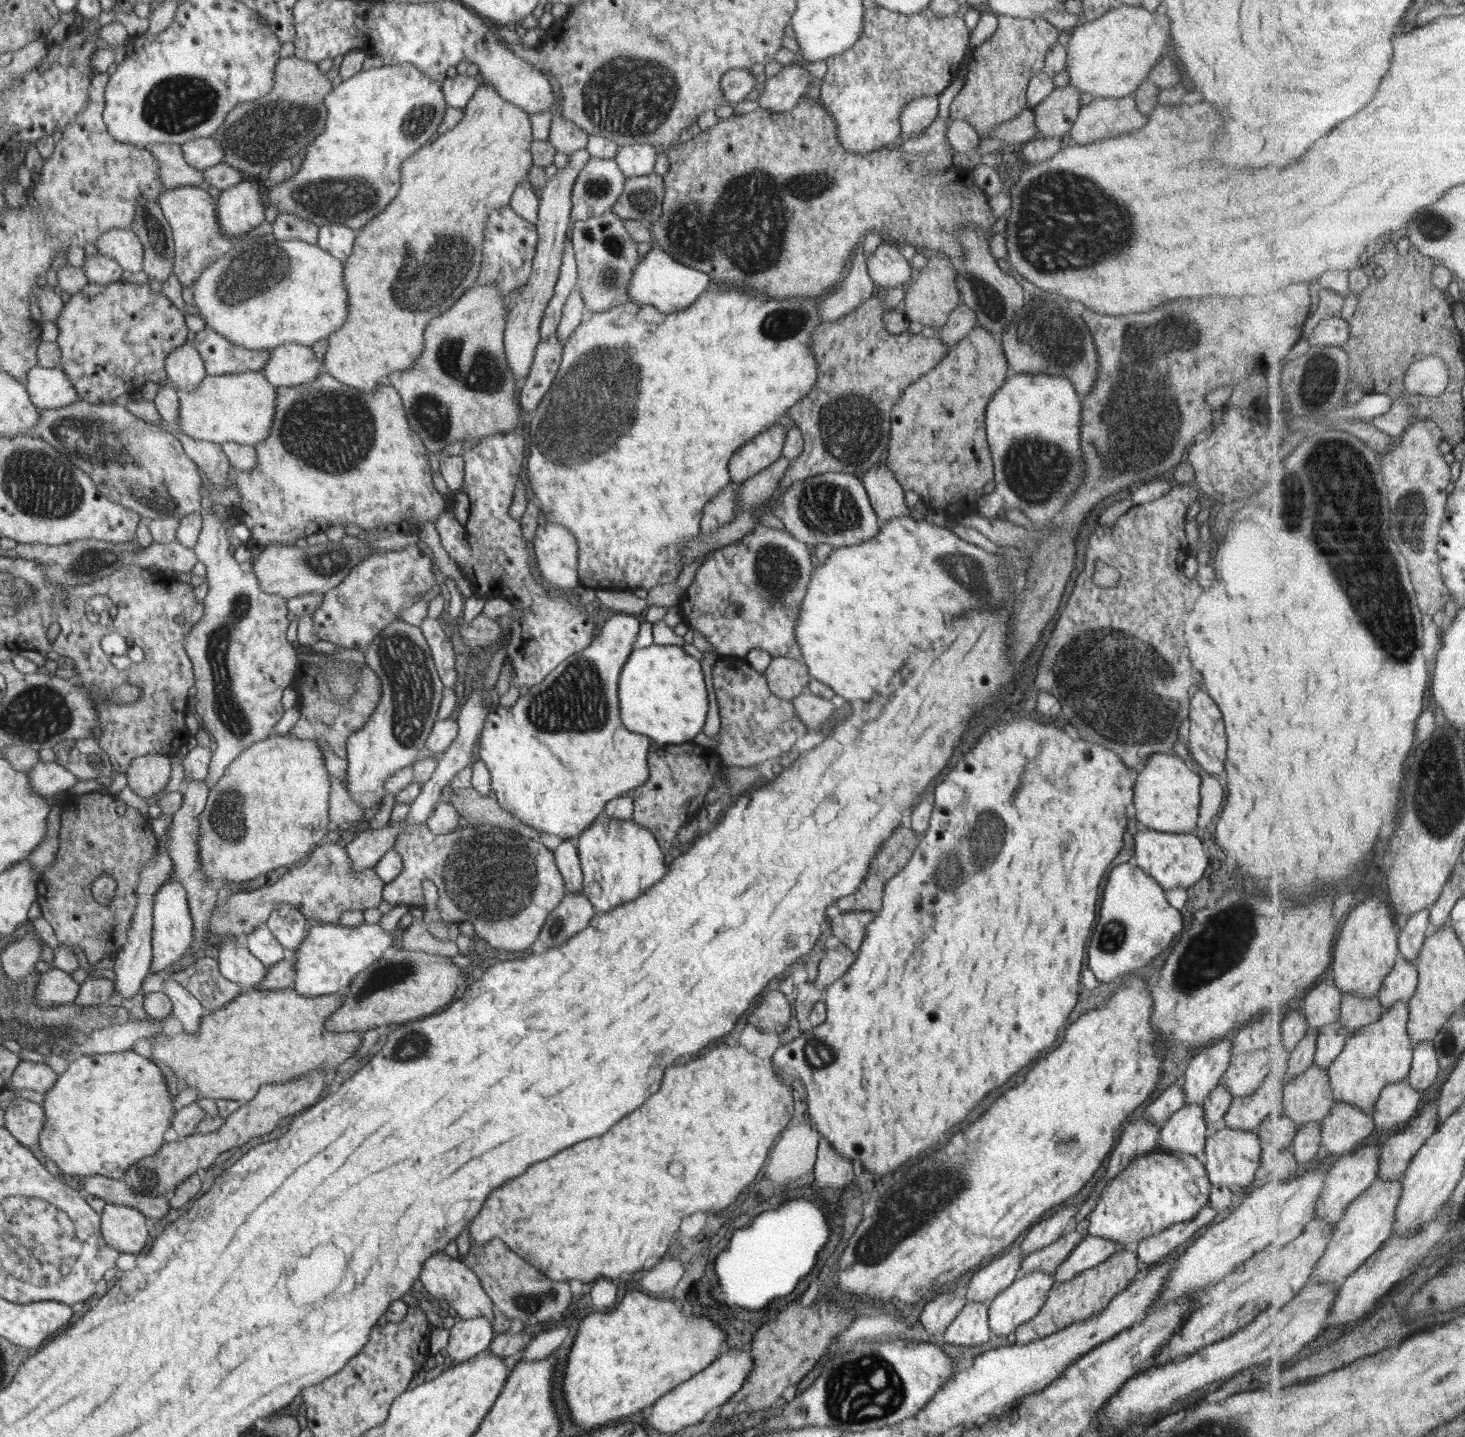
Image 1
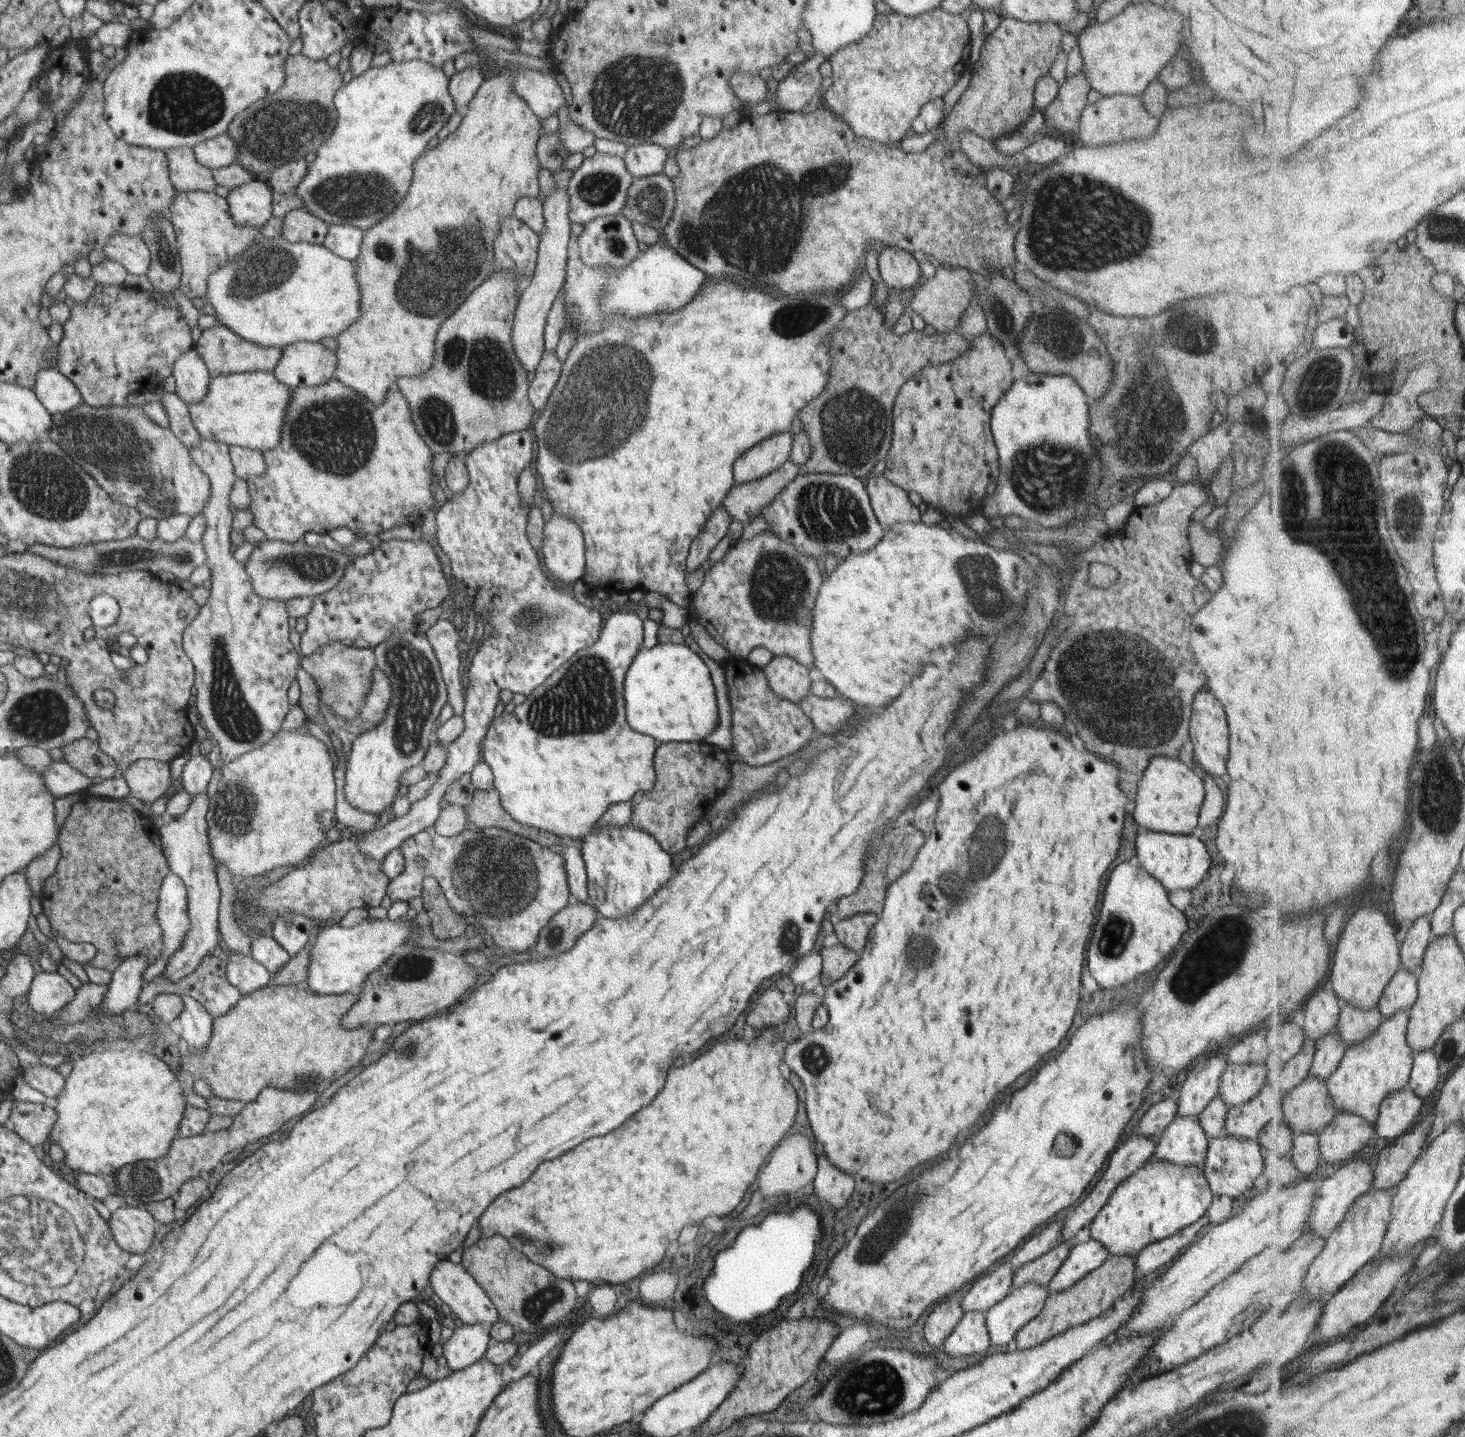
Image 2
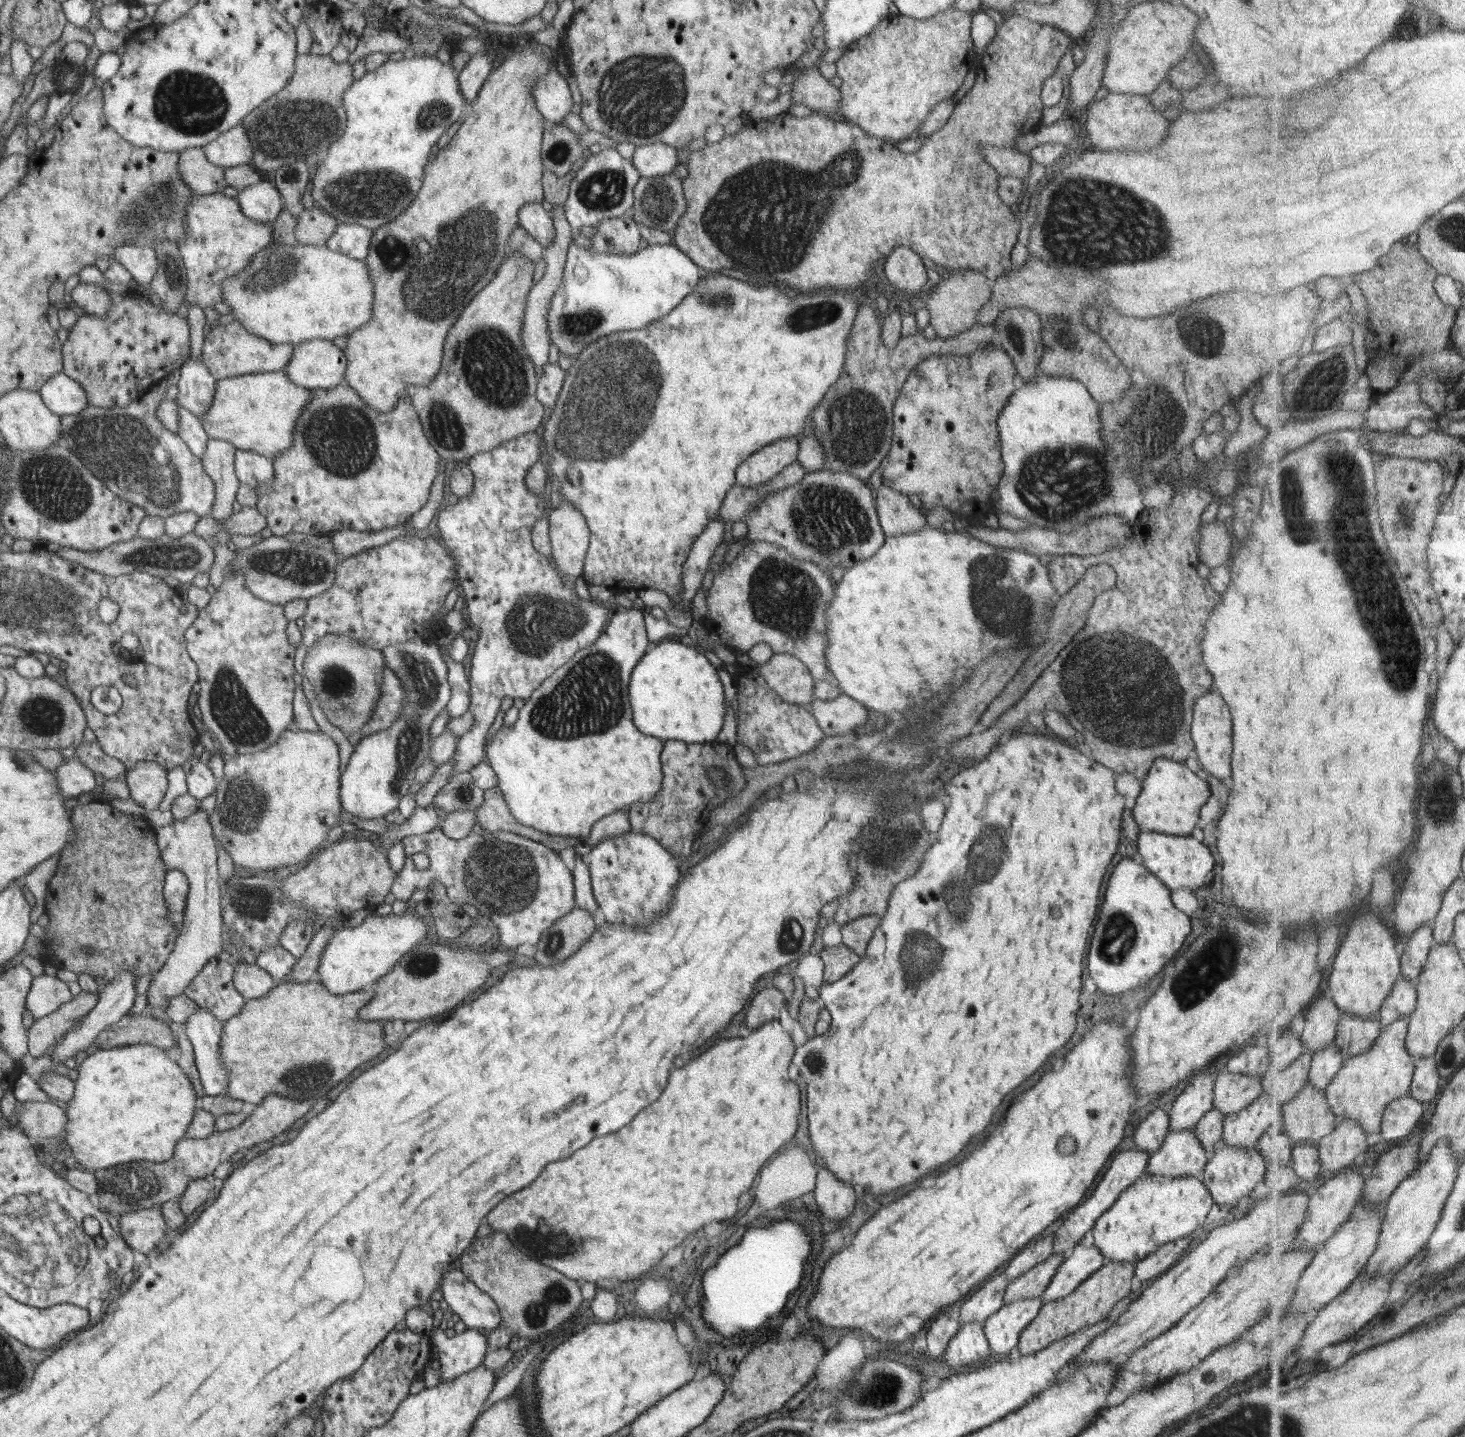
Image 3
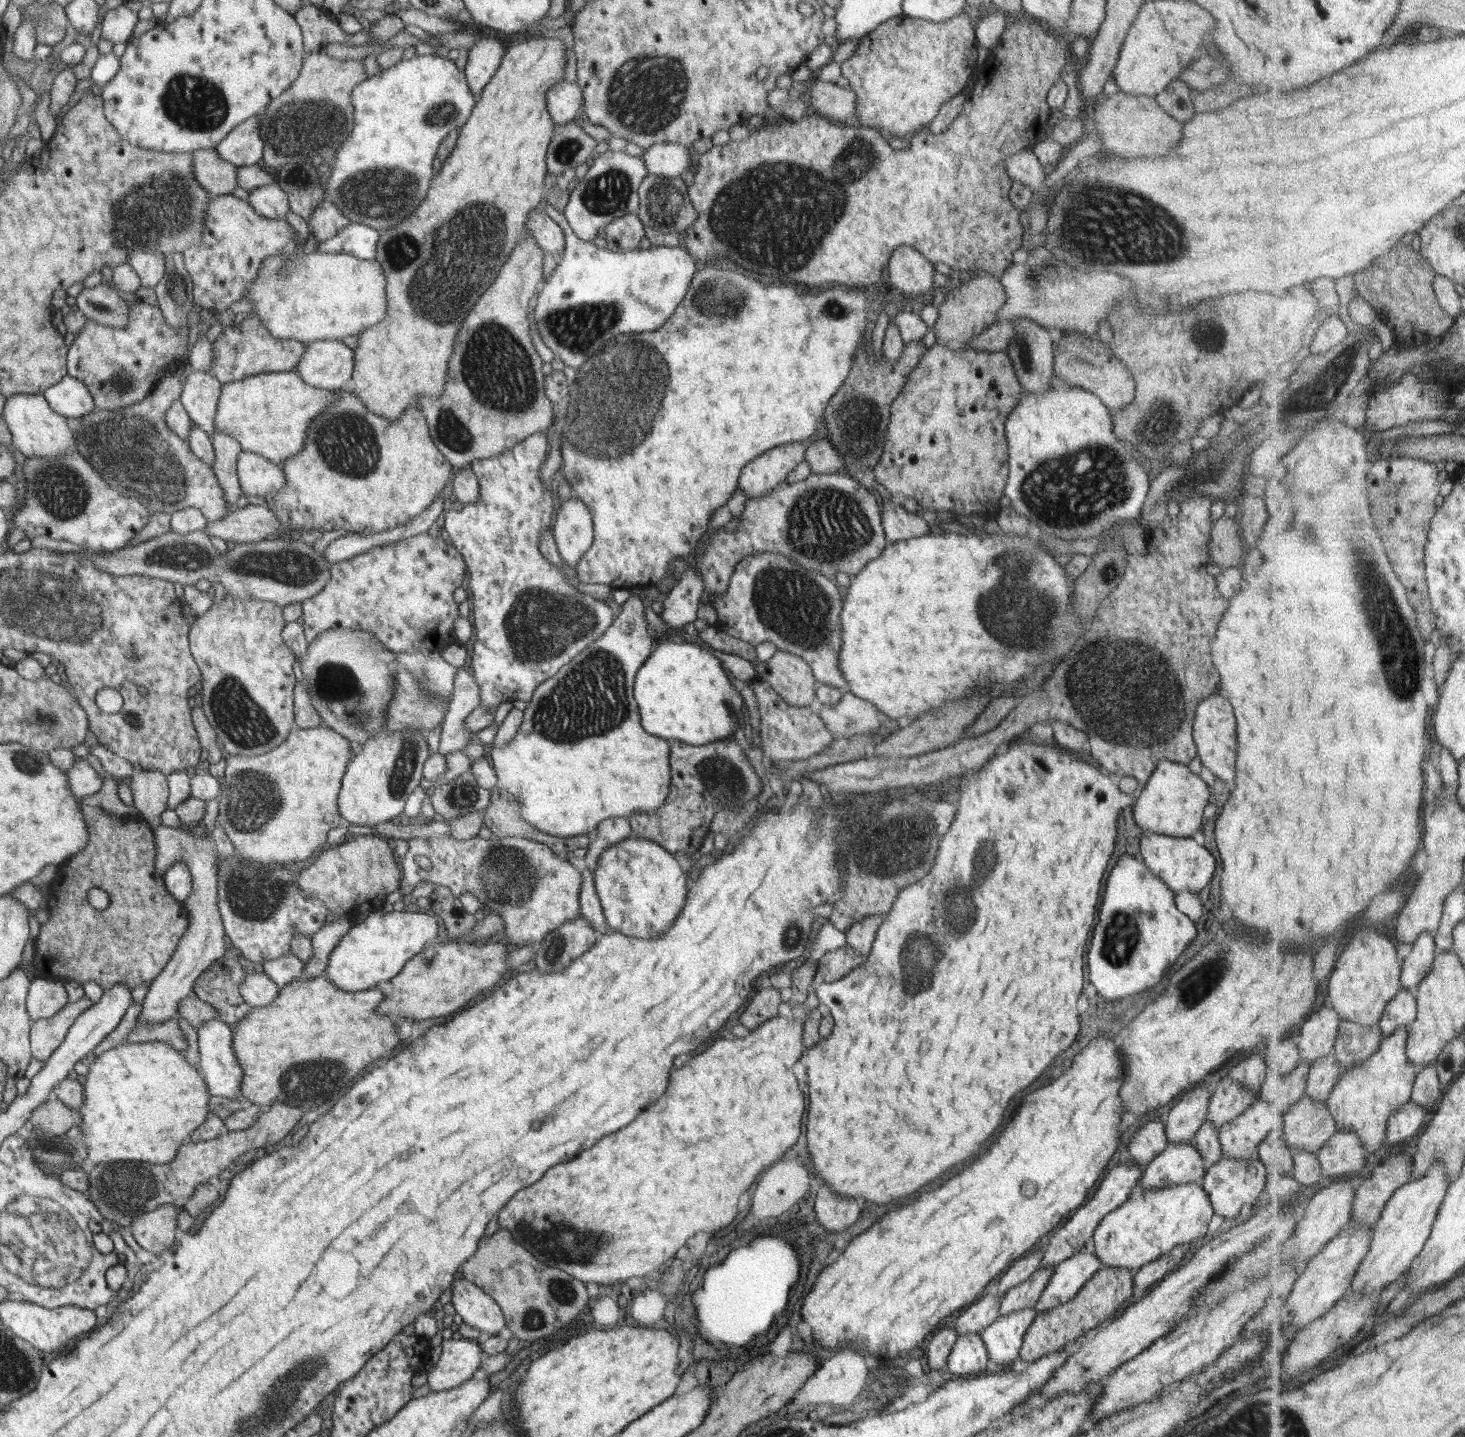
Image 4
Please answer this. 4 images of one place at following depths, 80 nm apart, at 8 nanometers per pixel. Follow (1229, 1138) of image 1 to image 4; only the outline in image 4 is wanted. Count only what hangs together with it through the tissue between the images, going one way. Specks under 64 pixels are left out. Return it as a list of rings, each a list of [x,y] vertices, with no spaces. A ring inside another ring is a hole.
[[[1223,1157],[1214,1166],[1211,1166],[1200,1182],[1211,1202],[1213,1212],[1240,1221],[1251,1212],[1260,1202],[1263,1202],[1264,1190],[1267,1180],[1264,1164],[1256,1158],[1242,1160],[1241,1158]]]

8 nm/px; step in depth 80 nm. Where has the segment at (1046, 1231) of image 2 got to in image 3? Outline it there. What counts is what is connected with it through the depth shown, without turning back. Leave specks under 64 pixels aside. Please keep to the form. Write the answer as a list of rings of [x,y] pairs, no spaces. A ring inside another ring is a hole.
[[[1056,1234],[1036,1241],[1030,1246],[1025,1246],[1016,1254],[1003,1270],[1007,1281],[1010,1282],[1018,1276],[1022,1276],[1026,1271],[1034,1268],[1034,1265],[1042,1263],[1053,1252],[1053,1240]]]

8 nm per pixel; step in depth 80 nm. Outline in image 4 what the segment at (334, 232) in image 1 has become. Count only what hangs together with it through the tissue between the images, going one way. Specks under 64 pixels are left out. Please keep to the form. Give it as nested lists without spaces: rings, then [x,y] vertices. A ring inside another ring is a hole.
[[[351,223],[334,238],[325,240],[318,249],[330,254],[351,254],[356,258],[372,260],[376,258],[379,238],[380,231],[364,224]]]

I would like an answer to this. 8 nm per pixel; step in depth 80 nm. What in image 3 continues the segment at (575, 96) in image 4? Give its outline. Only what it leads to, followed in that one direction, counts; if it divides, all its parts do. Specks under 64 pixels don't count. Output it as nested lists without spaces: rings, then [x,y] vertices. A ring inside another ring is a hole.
[[[556,70],[541,76],[533,84],[536,108],[546,120],[562,122],[574,106],[575,89]]]

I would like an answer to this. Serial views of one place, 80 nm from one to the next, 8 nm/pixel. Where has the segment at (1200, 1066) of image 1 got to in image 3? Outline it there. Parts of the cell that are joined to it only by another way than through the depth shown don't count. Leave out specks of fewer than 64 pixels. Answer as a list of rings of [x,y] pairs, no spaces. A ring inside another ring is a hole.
[[[1215,1063],[1209,1067],[1197,1072],[1172,1103],[1169,1131],[1195,1129],[1198,1120],[1213,1108],[1214,1083],[1223,1066],[1222,1063]],[[1209,1067],[1213,1068],[1212,1075],[1208,1071]]]

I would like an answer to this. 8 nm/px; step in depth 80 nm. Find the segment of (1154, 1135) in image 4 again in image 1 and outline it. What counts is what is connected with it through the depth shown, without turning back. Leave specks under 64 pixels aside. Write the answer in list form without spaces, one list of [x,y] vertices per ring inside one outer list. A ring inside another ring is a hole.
[[[1173,1083],[1147,1107],[1144,1118],[1148,1120],[1148,1123],[1158,1125],[1161,1128],[1170,1119],[1170,1116],[1184,1105],[1185,1094],[1183,1088]]]

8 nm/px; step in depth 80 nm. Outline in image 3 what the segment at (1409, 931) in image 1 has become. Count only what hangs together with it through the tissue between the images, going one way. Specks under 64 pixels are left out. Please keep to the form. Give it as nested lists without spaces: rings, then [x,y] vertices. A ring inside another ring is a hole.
[[[1434,925],[1424,926],[1412,934],[1403,954],[1405,976],[1417,982],[1430,962],[1431,952],[1440,944],[1436,938]]]

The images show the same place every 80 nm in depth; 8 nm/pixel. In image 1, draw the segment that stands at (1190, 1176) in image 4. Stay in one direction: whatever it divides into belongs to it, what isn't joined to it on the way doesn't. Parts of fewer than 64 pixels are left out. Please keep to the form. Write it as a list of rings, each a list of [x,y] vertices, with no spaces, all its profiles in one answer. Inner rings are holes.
[[[1185,1104],[1161,1127],[1157,1149],[1163,1152],[1191,1154],[1205,1161],[1205,1142],[1211,1133],[1200,1104]]]

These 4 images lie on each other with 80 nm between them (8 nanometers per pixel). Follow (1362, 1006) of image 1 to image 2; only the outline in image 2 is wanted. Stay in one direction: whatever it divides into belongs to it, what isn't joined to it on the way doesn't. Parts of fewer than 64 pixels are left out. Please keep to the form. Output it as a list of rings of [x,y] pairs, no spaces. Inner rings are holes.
[[[1346,1002],[1339,1030],[1350,1048],[1372,1038],[1387,1019],[1387,1016],[1379,1008],[1366,1010],[1354,1006],[1351,1002]]]

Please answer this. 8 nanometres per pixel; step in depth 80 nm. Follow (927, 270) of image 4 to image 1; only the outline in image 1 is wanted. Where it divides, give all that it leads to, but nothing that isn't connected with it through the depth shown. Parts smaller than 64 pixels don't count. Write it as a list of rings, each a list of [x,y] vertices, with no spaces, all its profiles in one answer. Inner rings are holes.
[[[887,242],[878,245],[876,251],[868,257],[867,269],[874,286],[897,287],[910,284],[913,278],[912,266],[901,248]]]

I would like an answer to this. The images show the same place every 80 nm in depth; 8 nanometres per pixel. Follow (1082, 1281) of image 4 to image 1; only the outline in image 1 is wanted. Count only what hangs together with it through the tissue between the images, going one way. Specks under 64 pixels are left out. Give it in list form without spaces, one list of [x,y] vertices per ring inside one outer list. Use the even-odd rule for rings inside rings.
[[[1087,1234],[1071,1250],[1064,1263],[1056,1268],[1053,1279],[1056,1283],[1066,1282],[1082,1271],[1098,1266],[1121,1249],[1117,1242]]]

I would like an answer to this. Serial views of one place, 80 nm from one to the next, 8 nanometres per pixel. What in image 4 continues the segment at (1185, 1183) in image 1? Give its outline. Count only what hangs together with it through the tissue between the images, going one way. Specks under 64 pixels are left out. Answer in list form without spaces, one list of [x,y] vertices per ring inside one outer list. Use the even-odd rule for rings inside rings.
[[[1199,1182],[1149,1190],[1141,1188],[1142,1186],[1144,1185],[1138,1184],[1131,1191],[1128,1200],[1120,1208],[1108,1213],[1094,1231],[1095,1254],[1104,1266],[1118,1266],[1135,1272],[1145,1264],[1159,1260],[1179,1244],[1188,1247],[1194,1240],[1205,1236],[1208,1230],[1208,1223],[1214,1212],[1209,1196]]]

